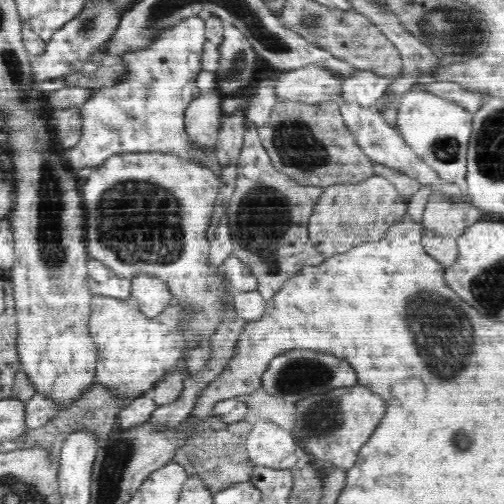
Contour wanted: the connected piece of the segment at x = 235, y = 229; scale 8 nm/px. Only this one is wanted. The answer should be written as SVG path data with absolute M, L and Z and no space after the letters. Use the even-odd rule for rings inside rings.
M245 120L246 130L237 165L236 188L227 208L233 238L233 253L256 278L257 290L270 302L288 278L297 276L308 265L327 260L309 236L309 220L323 187L304 186L280 172L271 161L257 131L257 124Z

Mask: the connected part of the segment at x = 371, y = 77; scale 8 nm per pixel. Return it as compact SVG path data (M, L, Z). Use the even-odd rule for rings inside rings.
M355 69L344 79L342 99L374 107L393 81L371 70Z

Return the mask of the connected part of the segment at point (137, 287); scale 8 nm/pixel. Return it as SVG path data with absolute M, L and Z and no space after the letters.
M136 276L131 281L131 299L142 314L152 319L172 306L168 288L160 280L150 276Z

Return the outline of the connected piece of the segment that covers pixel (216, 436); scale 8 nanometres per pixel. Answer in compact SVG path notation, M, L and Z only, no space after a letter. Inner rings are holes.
M216 416L210 417L197 428L191 441L174 455L173 461L181 464L189 474L199 473L214 495L235 484L248 482L254 464L247 455L245 442L251 428L251 420L226 424Z

